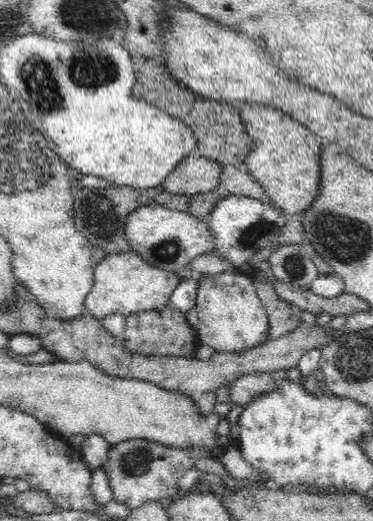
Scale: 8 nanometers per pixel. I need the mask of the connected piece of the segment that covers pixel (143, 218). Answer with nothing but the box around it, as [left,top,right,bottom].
[124,206,214,271]

